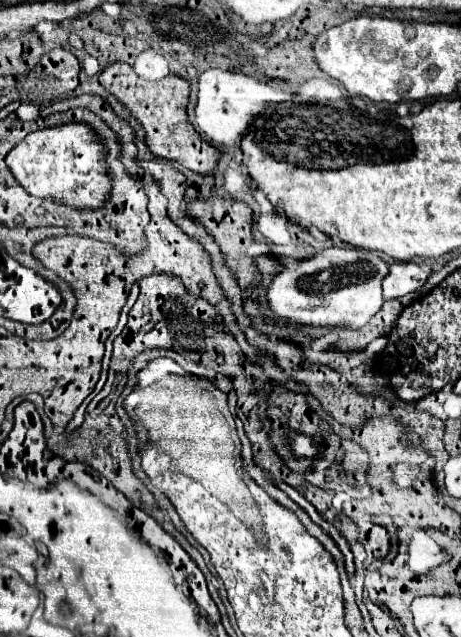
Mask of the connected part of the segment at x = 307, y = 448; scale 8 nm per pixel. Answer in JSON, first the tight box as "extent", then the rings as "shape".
{"extent":[288,431,318,457],"shape":[[[290,431],[288,437],[292,439],[292,449],[294,449],[294,455],[296,455],[296,457],[318,457],[318,451],[316,451],[316,447],[312,445],[310,437],[300,435],[300,433],[296,433],[296,431]]]}

